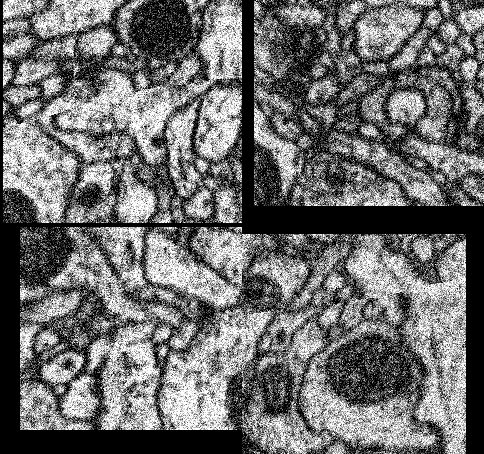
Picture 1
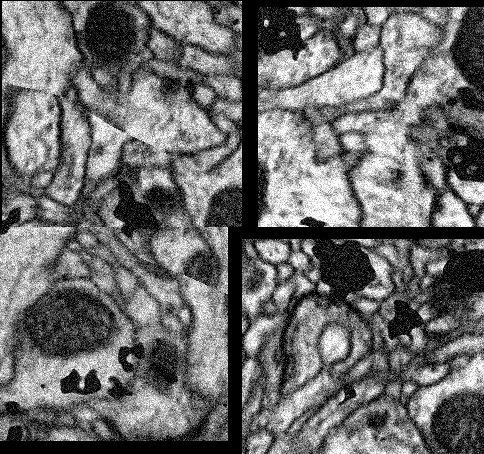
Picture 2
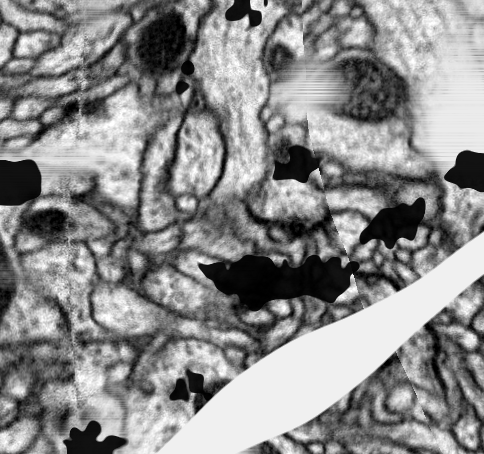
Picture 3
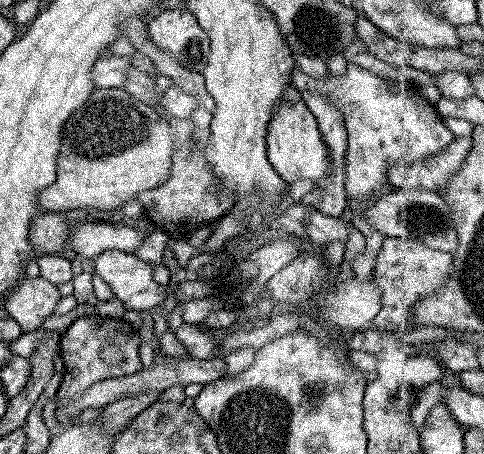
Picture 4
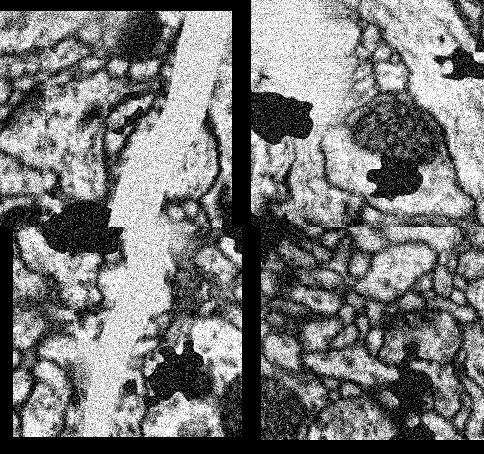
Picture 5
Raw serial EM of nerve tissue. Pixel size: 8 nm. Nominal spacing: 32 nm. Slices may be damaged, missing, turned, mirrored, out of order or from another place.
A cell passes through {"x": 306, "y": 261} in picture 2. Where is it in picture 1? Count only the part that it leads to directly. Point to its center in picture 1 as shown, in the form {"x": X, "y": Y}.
{"x": 448, "y": 30}

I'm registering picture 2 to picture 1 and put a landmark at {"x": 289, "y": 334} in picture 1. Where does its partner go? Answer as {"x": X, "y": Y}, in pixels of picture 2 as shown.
{"x": 161, "y": 304}

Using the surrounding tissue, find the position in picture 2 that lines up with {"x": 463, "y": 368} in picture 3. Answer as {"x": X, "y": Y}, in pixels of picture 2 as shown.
{"x": 258, "y": 376}

